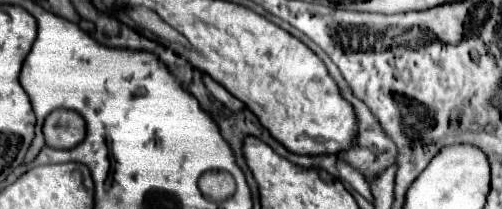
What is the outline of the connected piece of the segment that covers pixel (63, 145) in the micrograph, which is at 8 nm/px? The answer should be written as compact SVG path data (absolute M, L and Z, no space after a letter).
M57 109L43 123L45 143L53 149L71 149L85 137L85 121L77 111Z

